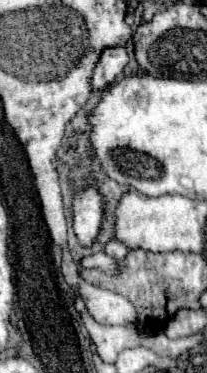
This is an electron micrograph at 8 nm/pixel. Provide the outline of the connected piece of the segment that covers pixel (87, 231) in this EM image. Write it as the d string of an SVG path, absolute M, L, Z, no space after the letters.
M95 183L85 185L73 193L73 231L83 247L91 247L101 233L105 199Z

